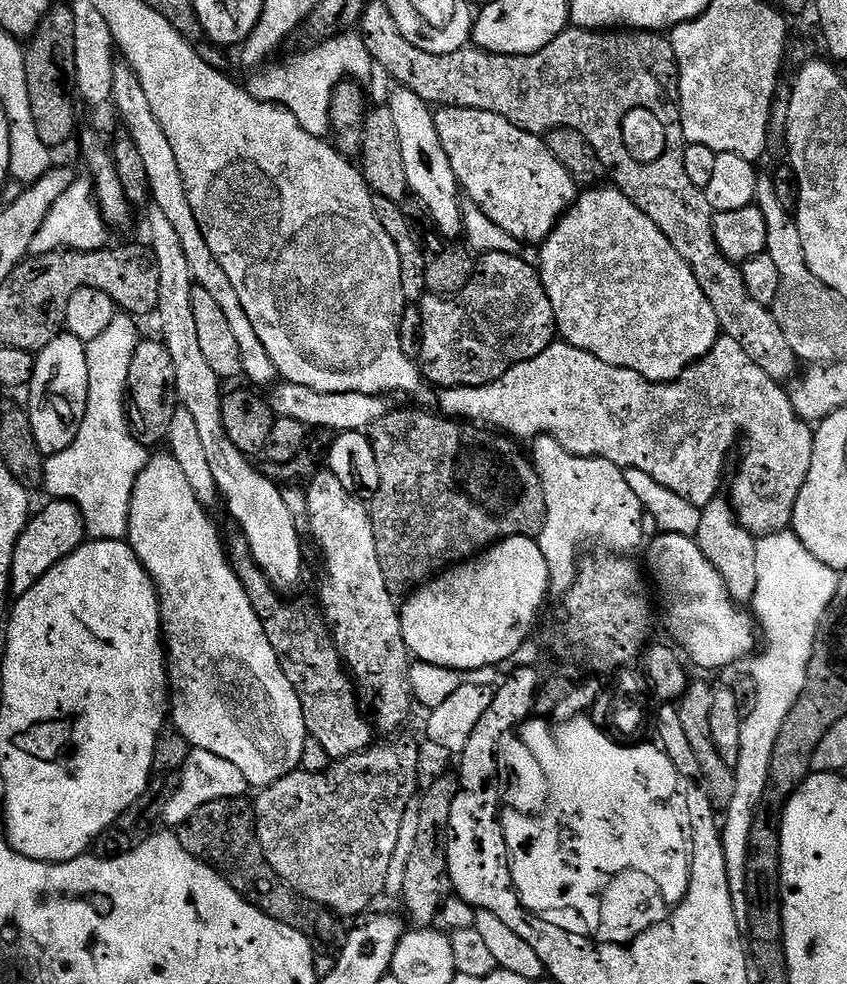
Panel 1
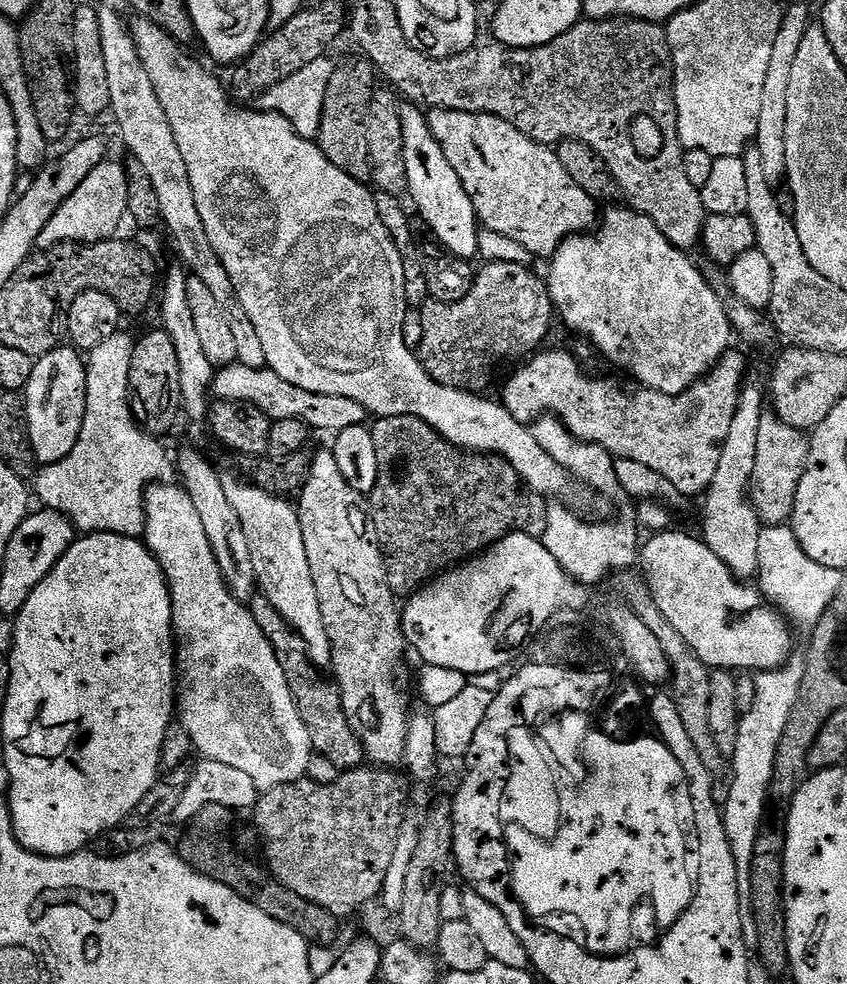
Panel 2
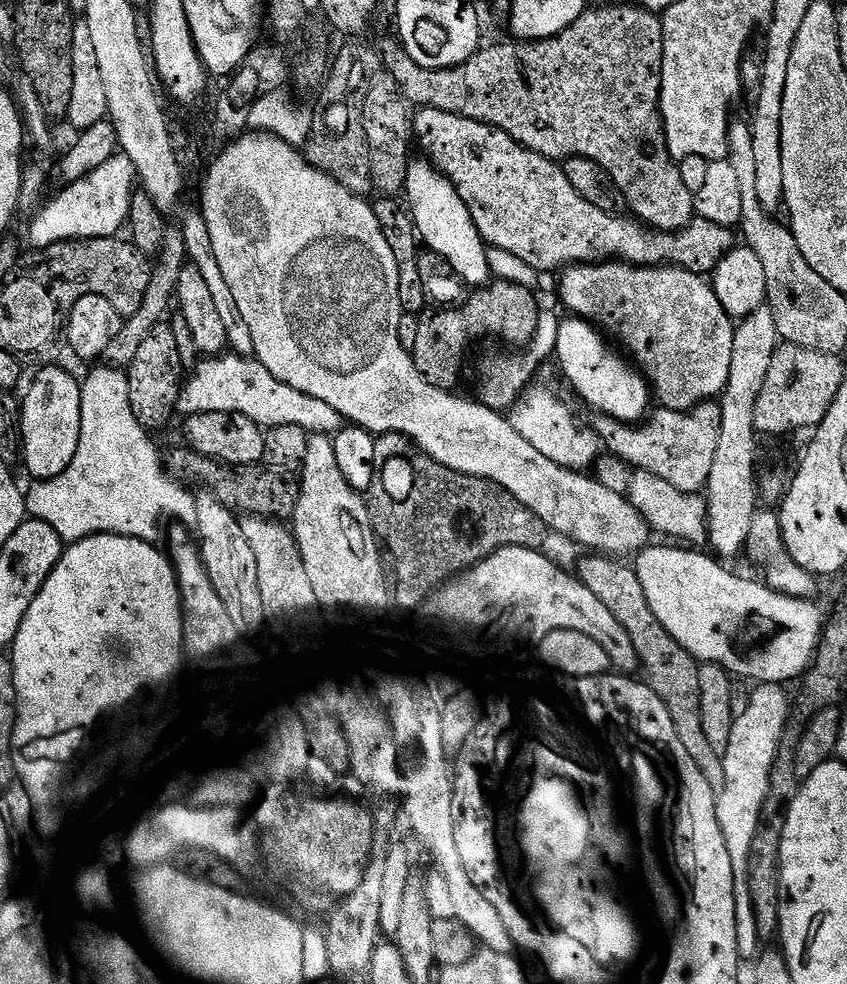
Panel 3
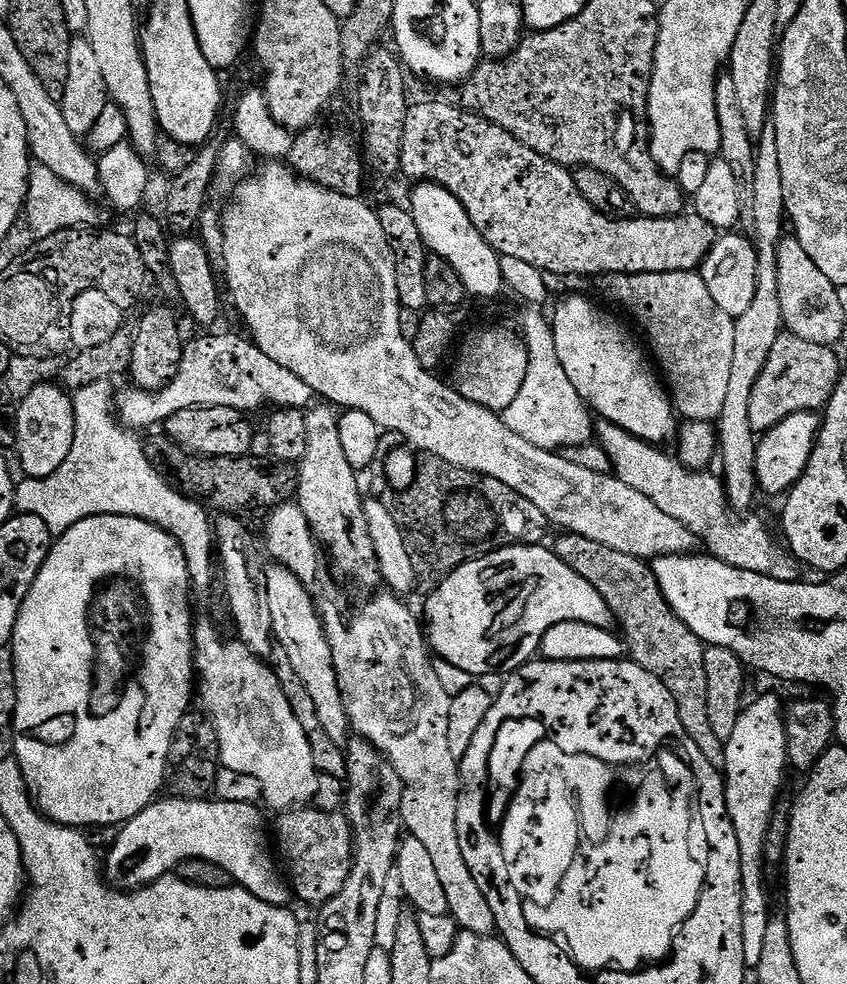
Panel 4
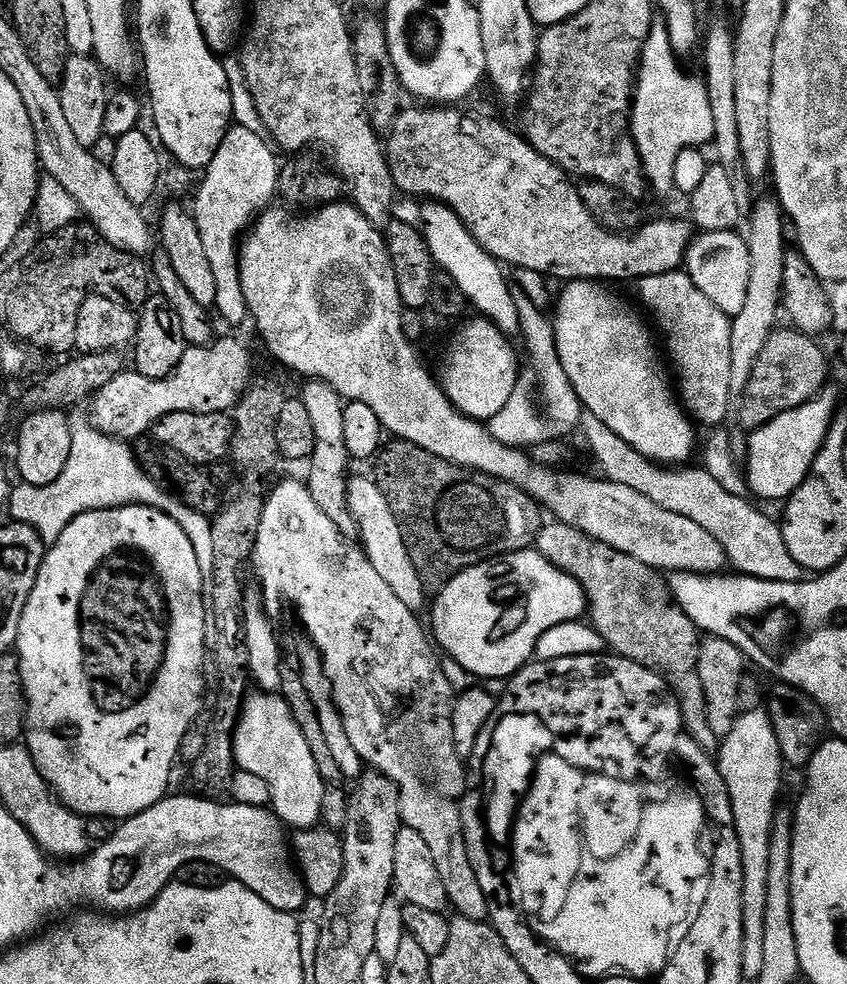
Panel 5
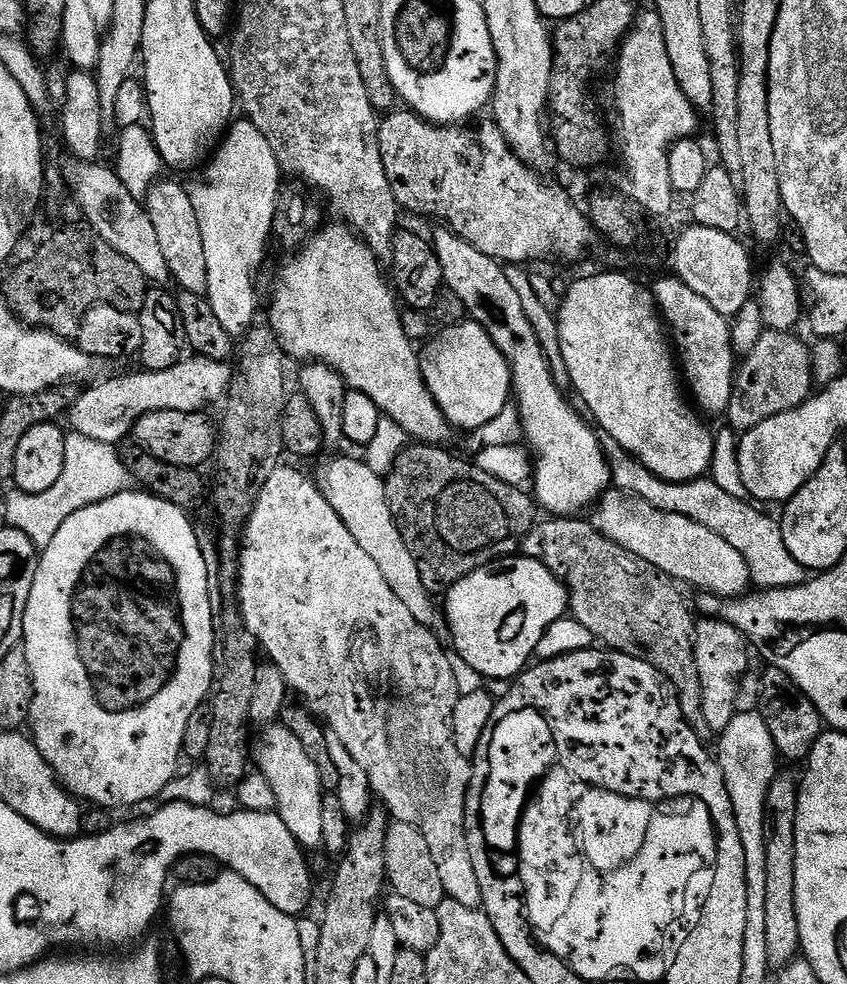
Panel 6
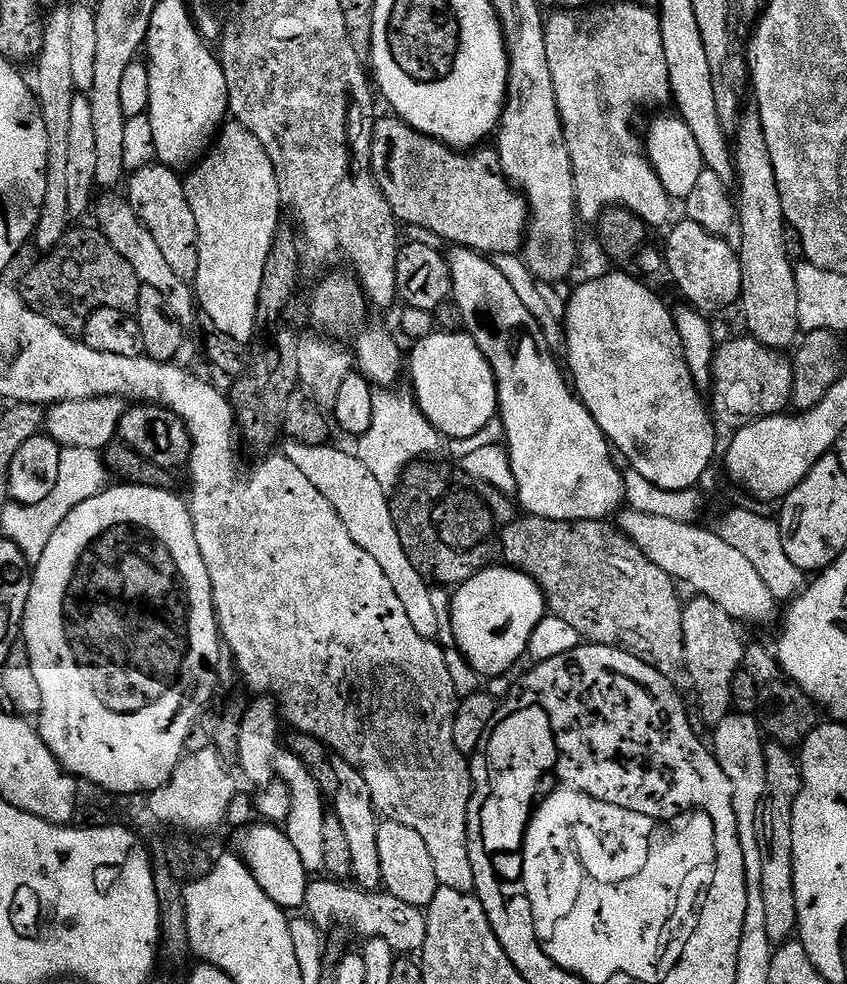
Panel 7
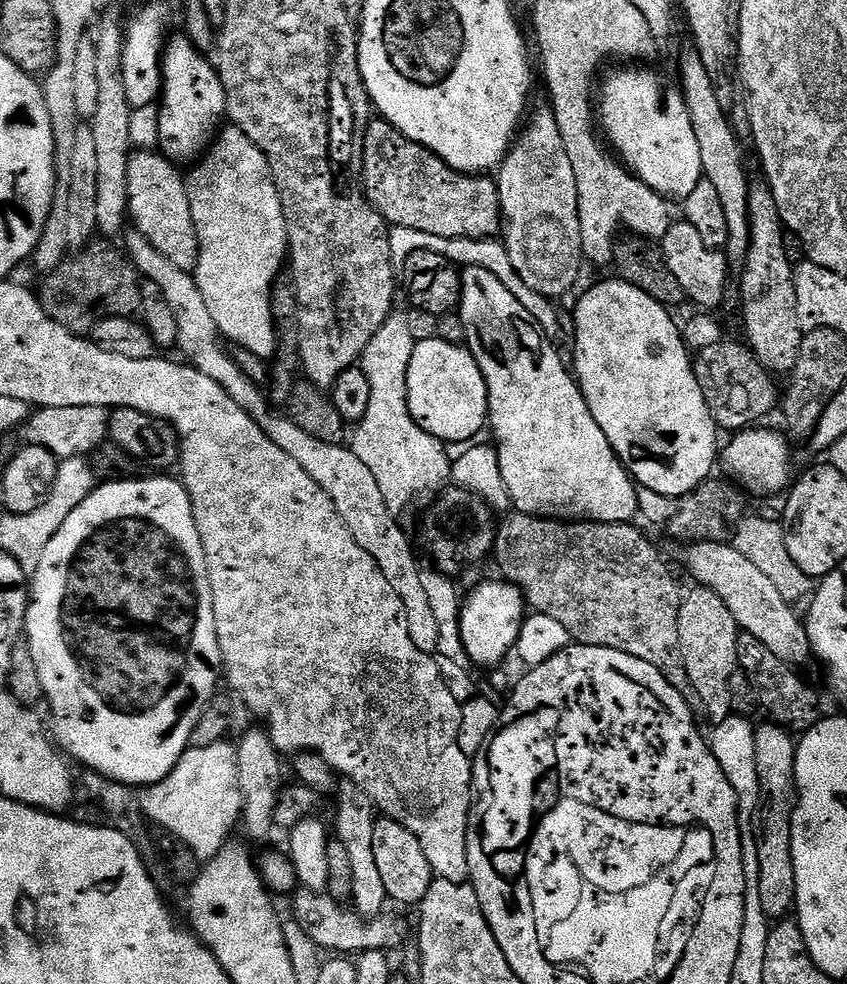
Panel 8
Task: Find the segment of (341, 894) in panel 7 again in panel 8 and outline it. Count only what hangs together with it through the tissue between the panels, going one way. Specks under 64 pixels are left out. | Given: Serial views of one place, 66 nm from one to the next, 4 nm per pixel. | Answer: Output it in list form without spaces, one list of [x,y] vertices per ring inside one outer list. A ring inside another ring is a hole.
[[[300,888],[291,900],[291,919],[296,920],[297,924],[305,930],[307,937],[325,953],[327,951],[328,954],[379,952],[396,948],[404,940],[404,924],[396,916],[381,914],[365,919],[359,912],[345,906],[334,897],[314,892],[309,888]]]

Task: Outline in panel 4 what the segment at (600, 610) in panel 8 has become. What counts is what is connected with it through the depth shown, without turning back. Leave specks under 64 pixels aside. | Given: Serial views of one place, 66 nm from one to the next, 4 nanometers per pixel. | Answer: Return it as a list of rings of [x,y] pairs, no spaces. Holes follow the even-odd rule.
[[[560,534],[556,544],[554,543],[554,551],[558,558],[562,558],[562,562],[566,562],[566,566],[570,566],[570,570],[582,574],[582,578],[586,578],[586,582],[590,582],[590,586],[594,586],[594,590],[602,594],[606,606],[610,606],[618,628],[620,624],[619,631],[622,633],[627,655],[644,670],[650,670],[650,674],[654,674],[654,678],[658,678],[662,686],[666,686],[666,690],[674,694],[684,736],[691,744],[698,746],[698,750],[702,750],[706,762],[710,762],[717,770],[723,769],[725,741],[720,740],[718,734],[714,734],[710,726],[710,710],[706,710],[706,645],[692,633],[686,622],[682,622],[682,618],[678,618],[678,614],[674,614],[658,586],[658,578],[654,578],[651,567],[636,556],[622,554],[622,550],[610,550],[610,546],[602,546],[602,542],[590,542],[590,538],[571,534]]]

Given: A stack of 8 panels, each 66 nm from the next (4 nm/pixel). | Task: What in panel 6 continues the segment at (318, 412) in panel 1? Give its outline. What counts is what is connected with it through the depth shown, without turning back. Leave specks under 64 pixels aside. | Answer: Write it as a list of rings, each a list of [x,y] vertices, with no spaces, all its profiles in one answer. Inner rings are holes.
[[[195,354],[189,357],[189,360],[177,360],[173,368],[166,368],[161,372],[138,370],[129,376],[118,376],[114,380],[88,386],[93,388],[85,387],[70,409],[71,431],[94,442],[116,446],[127,441],[133,435],[139,420],[154,410],[200,412],[215,400],[223,401],[232,384],[233,369],[222,360],[211,360]]]

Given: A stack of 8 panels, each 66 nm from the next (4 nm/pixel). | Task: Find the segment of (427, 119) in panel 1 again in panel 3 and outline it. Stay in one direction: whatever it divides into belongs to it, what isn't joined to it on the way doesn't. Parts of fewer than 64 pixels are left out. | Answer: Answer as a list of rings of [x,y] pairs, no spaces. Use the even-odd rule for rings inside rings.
[[[413,159],[408,165],[403,191],[403,195],[408,196],[406,207],[416,225],[419,239],[426,245],[427,251],[437,252],[448,261],[452,271],[465,285],[483,286],[489,283],[493,275],[488,265],[488,248],[478,234],[478,226],[474,226],[474,218],[466,202],[462,202],[458,190],[431,159],[423,159]]]

